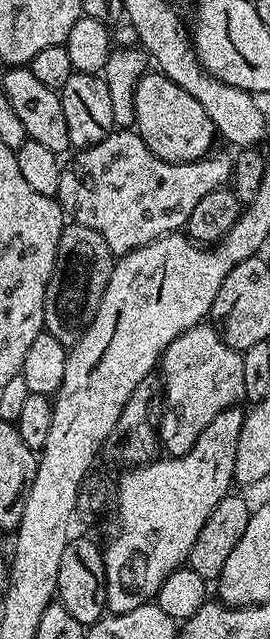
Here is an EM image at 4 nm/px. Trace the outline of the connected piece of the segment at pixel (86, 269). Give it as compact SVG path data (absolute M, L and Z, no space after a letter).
M66 223L59 238L55 266L47 282L44 331L59 338L59 342L63 345L76 344L81 337L82 329L92 322L103 290L107 290L107 282L111 282L114 263L113 252L96 230L91 230L82 224Z

